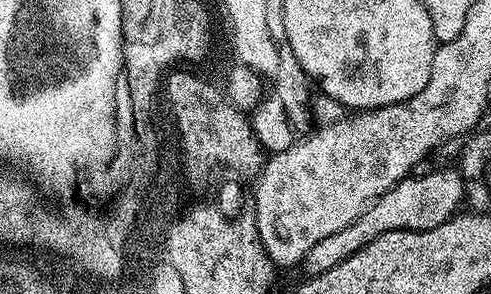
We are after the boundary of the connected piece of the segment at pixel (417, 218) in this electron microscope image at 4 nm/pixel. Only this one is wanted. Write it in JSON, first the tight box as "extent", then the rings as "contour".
{"extent":[304,168,464,275],"contour":[[[454,168],[434,169],[431,173],[421,173],[408,176],[398,182],[383,197],[379,197],[369,209],[365,209],[355,221],[348,223],[348,227],[336,231],[336,235],[328,235],[328,239],[320,239],[320,243],[316,243],[316,247],[312,247],[306,253],[304,267],[307,270],[305,272],[313,275],[336,267],[336,263],[340,263],[345,257],[379,237],[381,233],[397,229],[440,227],[440,223],[449,221],[455,216],[460,209],[458,204],[462,201],[464,178],[461,172]]]}

